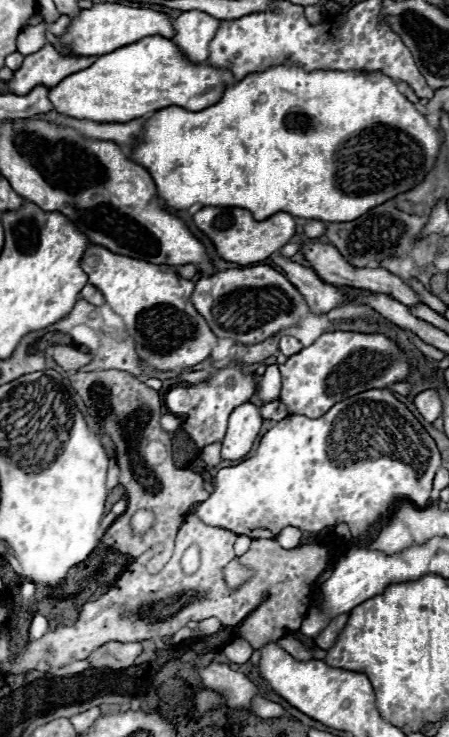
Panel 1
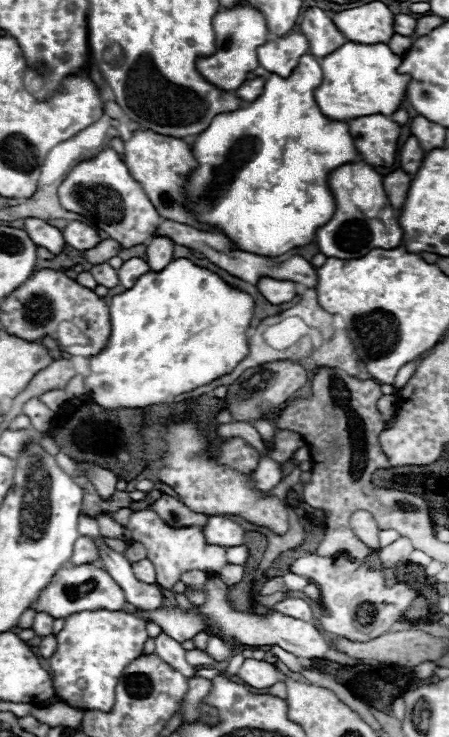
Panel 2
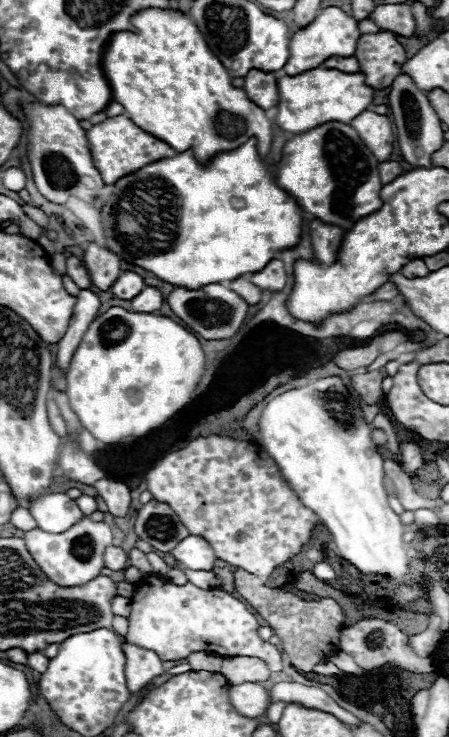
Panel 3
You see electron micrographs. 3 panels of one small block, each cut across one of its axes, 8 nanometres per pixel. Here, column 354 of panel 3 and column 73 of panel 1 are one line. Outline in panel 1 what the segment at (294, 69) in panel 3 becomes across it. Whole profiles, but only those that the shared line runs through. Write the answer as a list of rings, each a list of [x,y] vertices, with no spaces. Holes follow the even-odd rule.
[[[102,2],[90,10],[82,10],[82,14],[72,20],[68,32],[58,38],[62,44],[70,46],[70,50],[78,56],[82,54],[102,56],[102,54],[108,54],[110,50],[116,50],[118,46],[126,46],[126,42],[138,42],[150,34],[158,34],[162,38],[174,38],[176,32],[174,32],[172,20],[164,12]]]

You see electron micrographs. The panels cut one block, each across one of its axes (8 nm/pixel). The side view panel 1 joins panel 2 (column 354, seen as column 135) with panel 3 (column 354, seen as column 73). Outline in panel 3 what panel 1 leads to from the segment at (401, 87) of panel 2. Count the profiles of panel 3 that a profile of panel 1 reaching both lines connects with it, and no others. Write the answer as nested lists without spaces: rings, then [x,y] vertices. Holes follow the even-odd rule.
[[[312,68],[298,76],[284,74],[278,76],[276,86],[280,100],[276,104],[278,114],[274,118],[274,124],[278,124],[282,130],[292,134],[312,130],[314,126],[332,120],[348,124],[352,118],[362,114],[362,110],[366,110],[374,98],[374,90],[366,86],[362,72],[346,74],[334,68]]]

